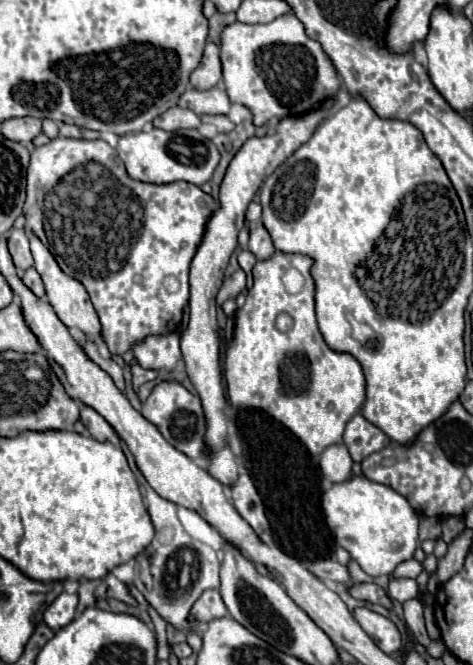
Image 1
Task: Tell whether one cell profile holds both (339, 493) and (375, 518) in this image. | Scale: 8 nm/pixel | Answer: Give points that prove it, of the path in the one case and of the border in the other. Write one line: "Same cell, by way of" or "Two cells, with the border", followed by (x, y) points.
Same cell, by way of (359, 499)

